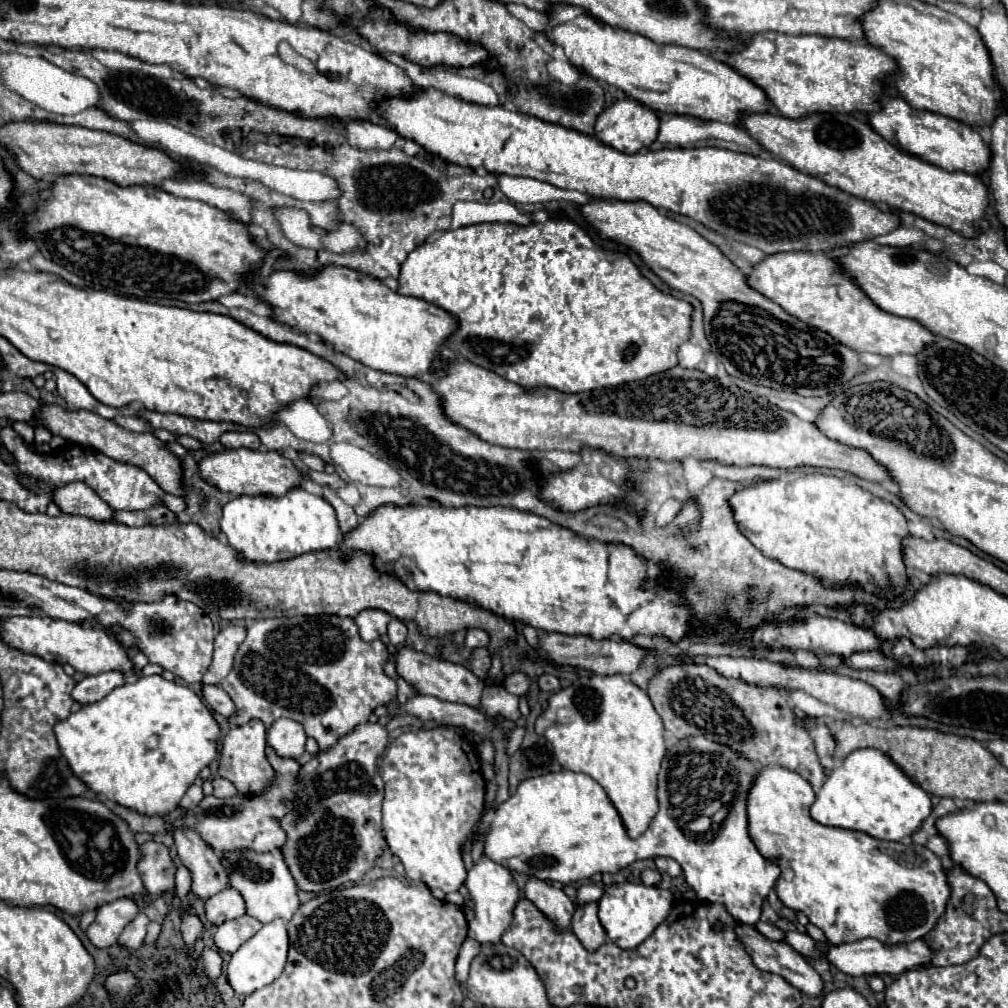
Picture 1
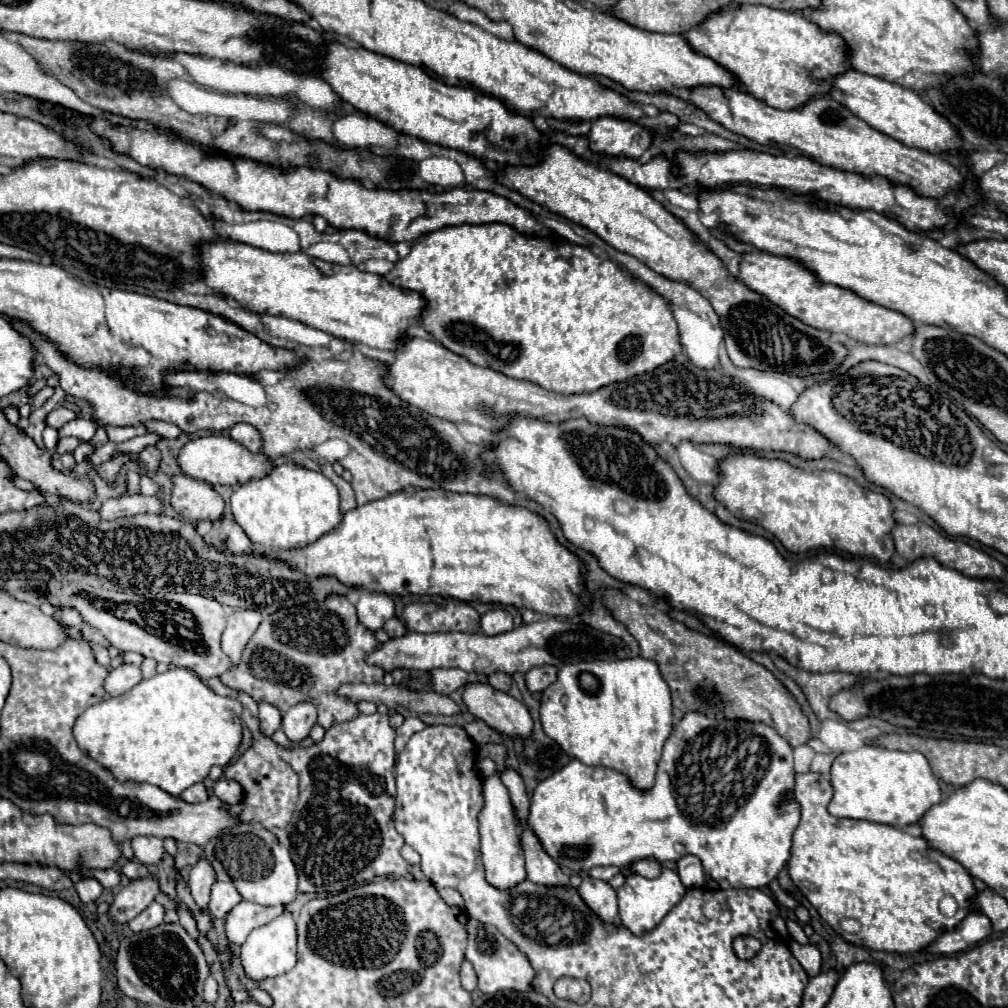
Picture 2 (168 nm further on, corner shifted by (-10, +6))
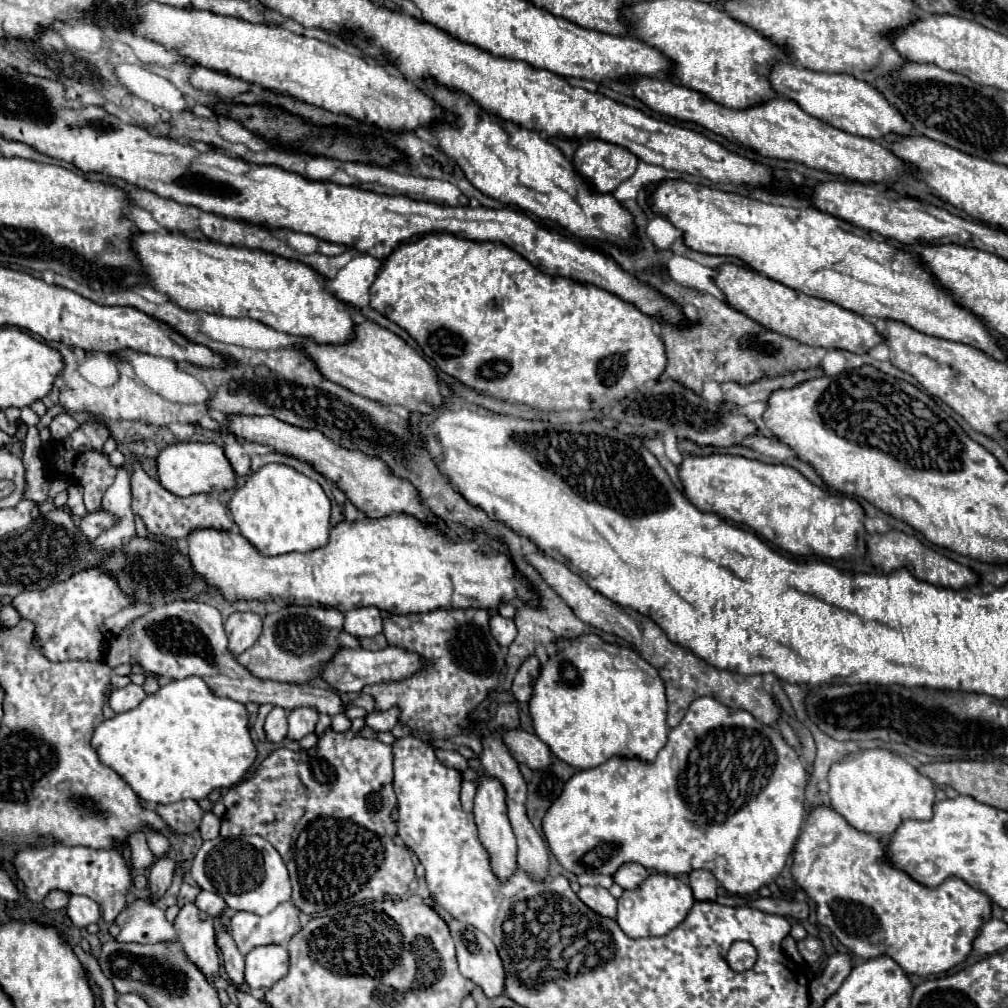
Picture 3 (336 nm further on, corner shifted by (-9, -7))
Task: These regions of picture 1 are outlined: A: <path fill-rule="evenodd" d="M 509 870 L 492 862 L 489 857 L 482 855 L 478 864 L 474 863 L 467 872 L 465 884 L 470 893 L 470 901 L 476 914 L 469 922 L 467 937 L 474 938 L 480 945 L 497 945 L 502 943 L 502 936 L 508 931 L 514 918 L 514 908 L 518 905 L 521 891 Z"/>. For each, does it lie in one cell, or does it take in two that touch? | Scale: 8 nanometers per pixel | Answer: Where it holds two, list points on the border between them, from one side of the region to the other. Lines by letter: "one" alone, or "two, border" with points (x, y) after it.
A: one

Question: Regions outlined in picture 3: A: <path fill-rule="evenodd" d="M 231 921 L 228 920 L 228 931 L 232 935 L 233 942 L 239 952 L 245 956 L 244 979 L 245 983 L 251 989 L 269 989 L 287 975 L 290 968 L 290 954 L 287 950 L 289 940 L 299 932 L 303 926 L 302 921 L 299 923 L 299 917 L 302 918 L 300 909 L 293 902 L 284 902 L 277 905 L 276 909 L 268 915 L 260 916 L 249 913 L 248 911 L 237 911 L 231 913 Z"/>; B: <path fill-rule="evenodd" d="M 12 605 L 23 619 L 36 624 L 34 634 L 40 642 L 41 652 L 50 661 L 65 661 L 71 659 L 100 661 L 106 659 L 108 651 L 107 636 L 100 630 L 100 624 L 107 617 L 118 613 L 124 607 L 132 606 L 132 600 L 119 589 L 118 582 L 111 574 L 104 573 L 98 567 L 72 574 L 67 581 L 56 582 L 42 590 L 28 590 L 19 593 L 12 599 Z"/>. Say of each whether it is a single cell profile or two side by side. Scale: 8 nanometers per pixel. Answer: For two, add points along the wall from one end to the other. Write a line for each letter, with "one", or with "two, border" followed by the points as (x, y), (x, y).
A: two, border (286, 946), (275, 943), (262, 944), (254, 946), (244, 955)
B: one

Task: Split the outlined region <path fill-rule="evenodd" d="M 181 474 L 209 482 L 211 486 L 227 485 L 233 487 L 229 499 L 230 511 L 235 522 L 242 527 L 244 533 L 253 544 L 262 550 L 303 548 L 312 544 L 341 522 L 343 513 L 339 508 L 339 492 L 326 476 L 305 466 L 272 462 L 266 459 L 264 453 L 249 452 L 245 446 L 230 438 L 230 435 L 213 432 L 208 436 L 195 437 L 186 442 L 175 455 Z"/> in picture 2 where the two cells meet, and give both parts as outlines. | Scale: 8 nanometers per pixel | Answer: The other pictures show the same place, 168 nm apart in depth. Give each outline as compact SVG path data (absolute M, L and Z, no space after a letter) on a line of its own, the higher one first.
M213 432L208 436L195 437L186 442L175 455L176 463L181 474L185 476L209 482L211 486L227 485L233 488L239 487L256 477L262 477L272 469L274 462L269 461L264 453L249 452L245 446L230 438L230 435Z
M276 461L264 476L235 487L229 505L232 518L262 550L303 548L337 528L343 517L336 485L319 471L298 463Z

